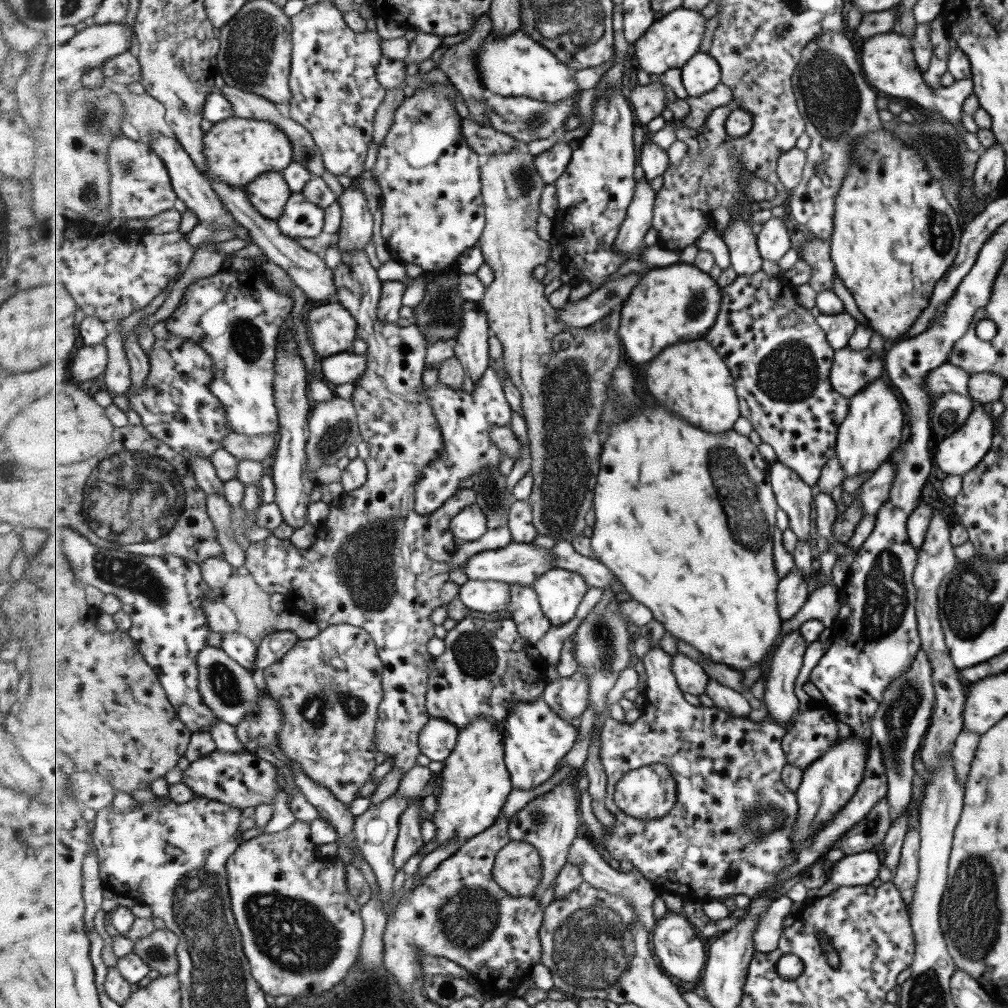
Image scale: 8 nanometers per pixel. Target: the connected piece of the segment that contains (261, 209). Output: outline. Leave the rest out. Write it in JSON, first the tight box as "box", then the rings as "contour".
{"box":[246,171,293,221],"contour":[[[275,171],[253,179],[246,190],[255,210],[274,221],[283,215],[293,193],[283,172]]]}

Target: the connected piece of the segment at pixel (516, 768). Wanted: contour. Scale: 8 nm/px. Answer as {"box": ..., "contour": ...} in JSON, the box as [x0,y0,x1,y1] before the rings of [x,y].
{"box":[502,696,580,791],"contour":[[[544,696],[534,701],[517,703],[502,724],[505,743],[505,760],[512,776],[515,789],[530,791],[553,774],[557,764],[571,752],[575,742],[580,738],[580,727],[572,726],[558,712],[549,706]]]}

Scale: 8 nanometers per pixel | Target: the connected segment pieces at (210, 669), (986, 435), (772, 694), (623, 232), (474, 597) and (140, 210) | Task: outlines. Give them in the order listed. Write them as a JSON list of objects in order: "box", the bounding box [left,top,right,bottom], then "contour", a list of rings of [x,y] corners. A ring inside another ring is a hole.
[{"box":[197,646,261,726],"contour":[[[207,646],[201,650],[197,662],[200,667],[200,690],[215,713],[216,718],[237,726],[246,716],[258,712],[261,695],[261,681],[256,672],[241,666],[222,647]]]},{"box":[932,399,993,477],"contour":[[[971,399],[971,406],[973,411],[969,417],[965,419],[965,424],[958,430],[955,430],[947,437],[937,438],[936,444],[932,449],[934,464],[939,467],[946,476],[960,476],[963,477],[969,470],[973,469],[977,463],[980,462],[982,456],[991,448],[993,440],[993,418],[983,412],[983,402],[973,401]]]},{"box":[764,629,809,727],"contour":[[[800,629],[792,630],[787,636],[784,636],[783,642],[780,642],[778,649],[774,652],[774,657],[771,660],[769,666],[769,677],[765,685],[764,703],[769,709],[769,713],[772,717],[784,727],[793,714],[799,710],[801,702],[795,694],[795,682],[801,674],[801,668],[803,668],[803,656],[807,652],[807,646],[809,643],[807,639],[802,635]]]},{"box":[616,177,656,255],"contour":[[[643,177],[636,185],[635,198],[628,208],[628,215],[620,228],[620,236],[616,249],[622,255],[633,254],[639,246],[644,246],[645,234],[649,228],[654,228],[654,207],[656,193],[651,181]]]},{"box":[457,579,511,614],"contour":[[[468,579],[457,589],[460,600],[471,609],[483,613],[509,614],[511,587],[499,580]]]},{"box":[109,133,178,219],"contour":[[[119,133],[109,147],[109,168],[112,172],[112,218],[152,219],[175,208],[178,194],[172,183],[165,161],[150,147],[139,140]]]}]

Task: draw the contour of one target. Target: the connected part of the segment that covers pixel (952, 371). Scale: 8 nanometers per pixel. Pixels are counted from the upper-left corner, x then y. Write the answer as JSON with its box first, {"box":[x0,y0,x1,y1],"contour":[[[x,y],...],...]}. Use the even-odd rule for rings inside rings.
{"box":[922,362,969,397],"contour":[[[945,362],[926,372],[922,378],[922,384],[924,384],[924,391],[930,397],[940,396],[942,393],[947,392],[967,395],[969,375],[962,368]]]}

